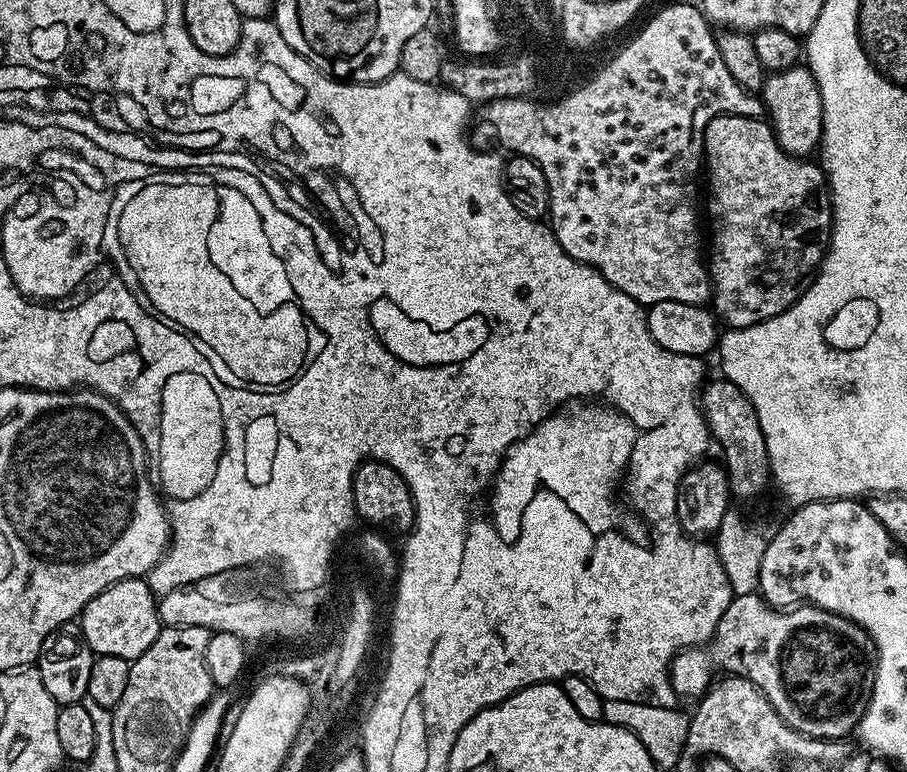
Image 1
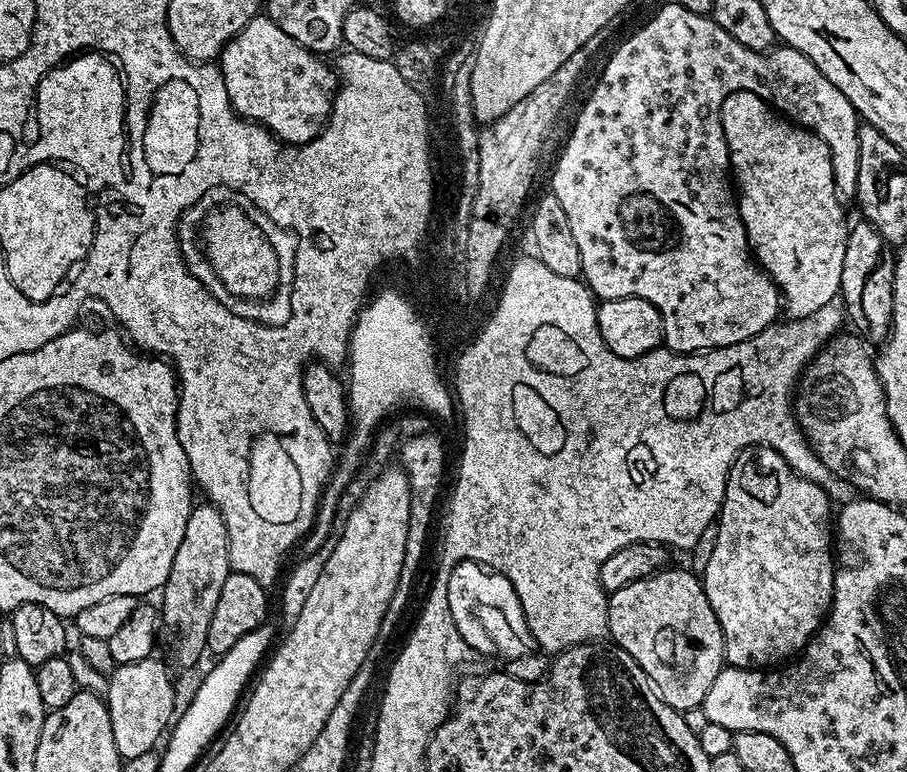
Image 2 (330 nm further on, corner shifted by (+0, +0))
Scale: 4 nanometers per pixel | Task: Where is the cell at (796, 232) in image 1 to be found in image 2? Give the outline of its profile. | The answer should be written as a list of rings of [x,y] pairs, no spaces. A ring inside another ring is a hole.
[[[735,92],[724,99],[722,130],[728,147],[730,172],[738,185],[740,217],[756,263],[776,283],[789,317],[809,316],[814,310],[822,310],[826,302],[837,299],[840,291],[842,261],[850,227],[849,221],[844,221],[845,205],[836,194],[832,159],[826,142],[809,132],[807,127],[793,124],[758,92]]]

